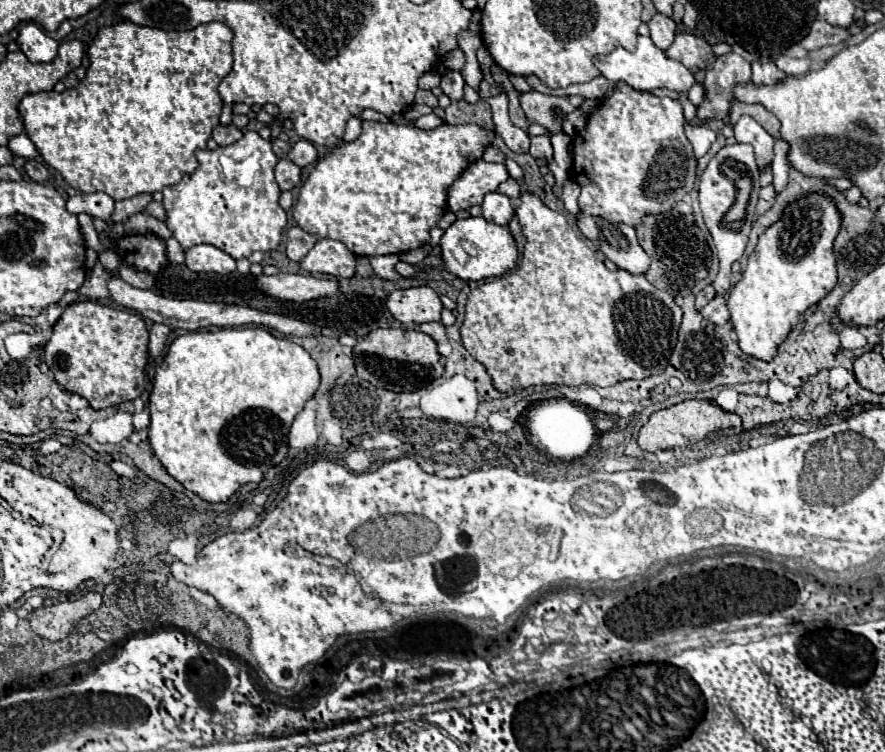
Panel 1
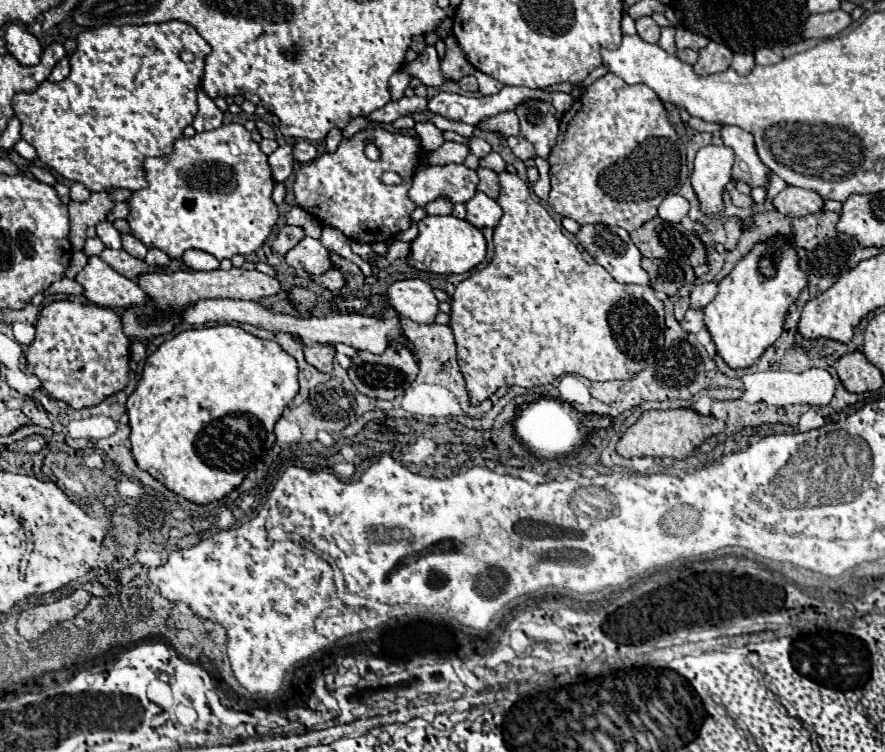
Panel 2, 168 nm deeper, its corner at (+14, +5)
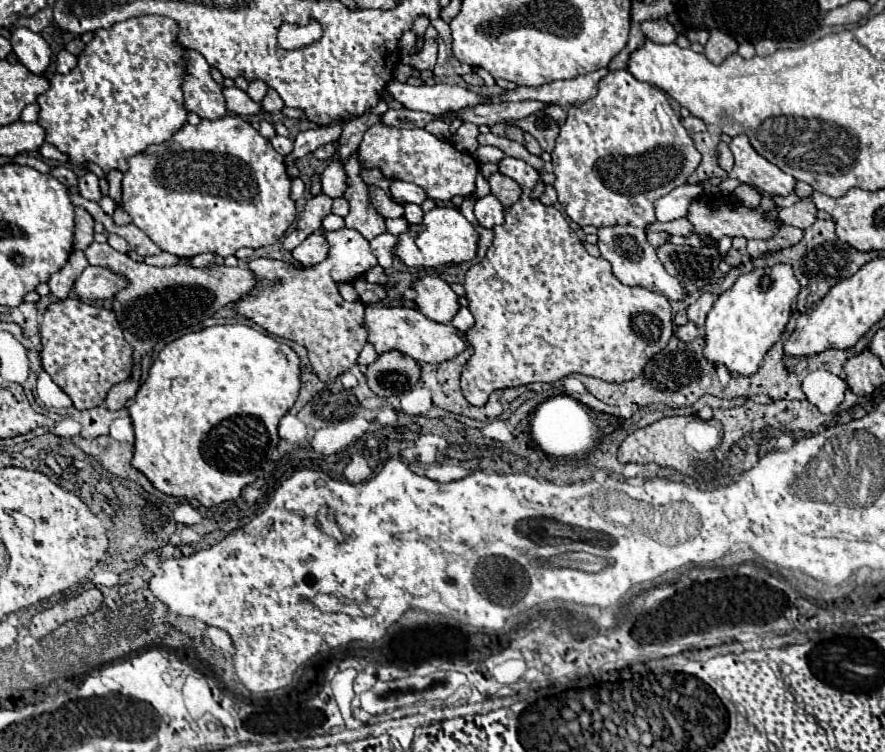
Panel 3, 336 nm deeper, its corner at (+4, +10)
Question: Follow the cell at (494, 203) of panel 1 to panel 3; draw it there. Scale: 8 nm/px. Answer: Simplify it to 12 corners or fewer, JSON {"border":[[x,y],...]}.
{"border":[[492,194],[476,200],[478,224],[502,224],[502,204]]}

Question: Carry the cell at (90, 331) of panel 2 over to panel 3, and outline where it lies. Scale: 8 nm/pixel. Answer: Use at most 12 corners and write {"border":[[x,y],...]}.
{"border":[[52,302],[42,368],[78,410],[130,378],[114,310]]}

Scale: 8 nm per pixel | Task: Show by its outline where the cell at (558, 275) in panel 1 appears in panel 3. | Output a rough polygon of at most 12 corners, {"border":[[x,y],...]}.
{"border":[[540,174],[466,272],[462,392],[574,372],[638,378],[674,334],[668,298],[624,286]]}

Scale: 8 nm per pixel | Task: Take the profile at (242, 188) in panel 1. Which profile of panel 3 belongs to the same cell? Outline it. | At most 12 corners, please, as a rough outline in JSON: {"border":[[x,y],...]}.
{"border":[[226,114],[132,156],[124,210],[180,258],[274,244],[284,156]]}

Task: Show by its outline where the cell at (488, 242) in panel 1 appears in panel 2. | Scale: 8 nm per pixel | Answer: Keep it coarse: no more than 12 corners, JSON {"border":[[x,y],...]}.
{"border":[[454,215],[424,217],[408,265],[468,273],[486,257],[480,229]]}

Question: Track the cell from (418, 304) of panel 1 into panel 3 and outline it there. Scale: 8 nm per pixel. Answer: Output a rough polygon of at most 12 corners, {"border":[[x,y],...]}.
{"border":[[438,276],[412,284],[426,318],[450,324],[458,296]]}

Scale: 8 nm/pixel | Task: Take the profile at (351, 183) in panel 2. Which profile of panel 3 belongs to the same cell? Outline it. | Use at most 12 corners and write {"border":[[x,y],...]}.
{"border":[[360,168],[366,186],[382,188],[390,196],[394,178],[380,168]]}

